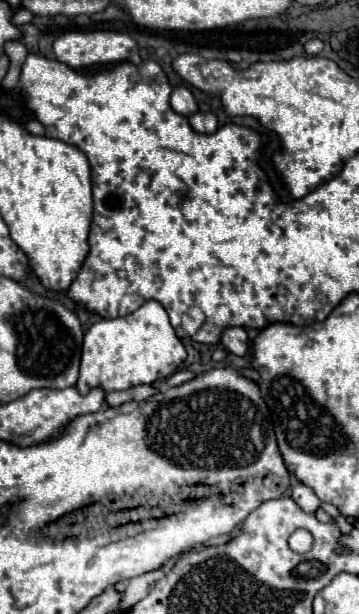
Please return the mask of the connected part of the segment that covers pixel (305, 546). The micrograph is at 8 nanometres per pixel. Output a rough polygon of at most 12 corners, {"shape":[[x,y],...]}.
{"shape":[[305,529],[289,537],[295,553],[307,553],[313,547],[313,537]]}

